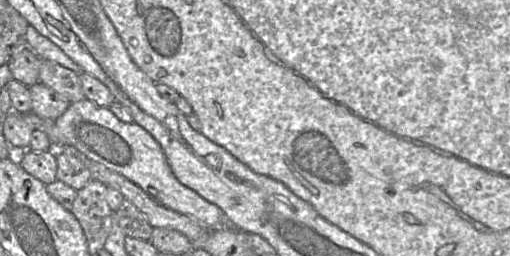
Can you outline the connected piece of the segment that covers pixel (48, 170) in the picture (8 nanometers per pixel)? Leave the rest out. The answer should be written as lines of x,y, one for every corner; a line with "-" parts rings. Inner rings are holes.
25,150
18,156
18,163
28,174
45,185
57,179
57,152
54,150
43,152

